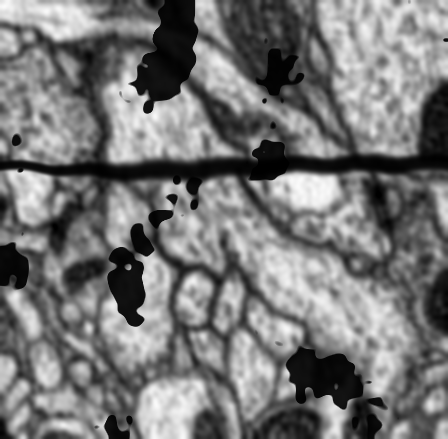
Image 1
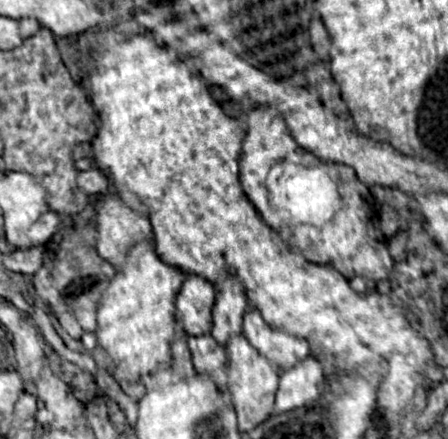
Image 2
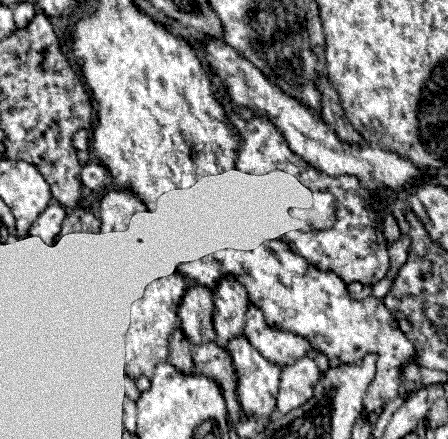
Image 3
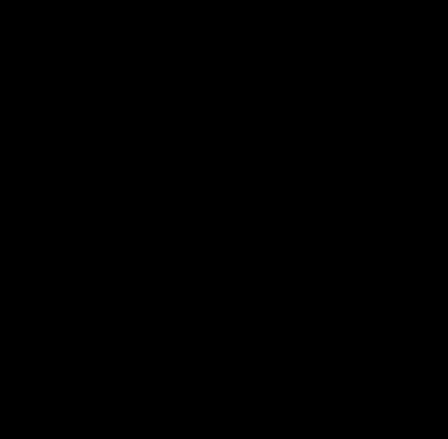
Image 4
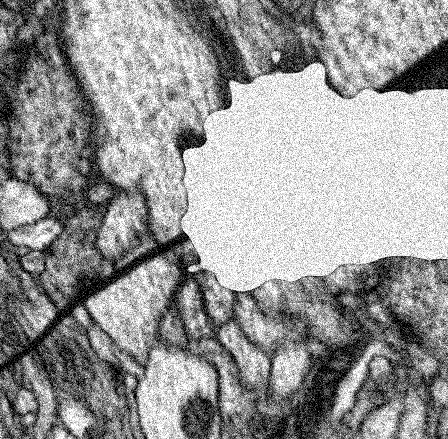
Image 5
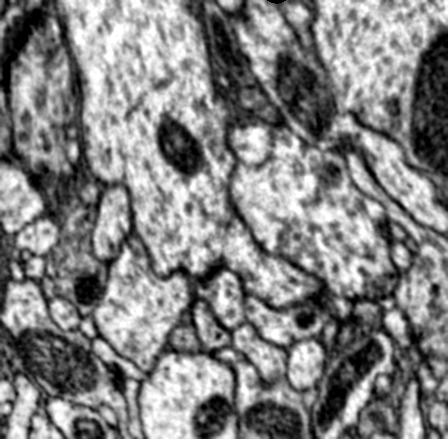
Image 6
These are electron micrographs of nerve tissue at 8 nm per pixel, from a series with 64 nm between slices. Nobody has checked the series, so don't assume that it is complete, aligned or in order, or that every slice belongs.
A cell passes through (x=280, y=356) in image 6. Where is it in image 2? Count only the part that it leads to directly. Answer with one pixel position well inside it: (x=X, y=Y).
(x=252, y=379)

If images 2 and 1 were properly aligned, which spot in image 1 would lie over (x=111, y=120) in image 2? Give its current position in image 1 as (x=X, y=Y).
(x=114, y=132)

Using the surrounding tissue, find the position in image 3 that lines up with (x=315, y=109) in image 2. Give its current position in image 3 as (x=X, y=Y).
(x=314, y=117)

